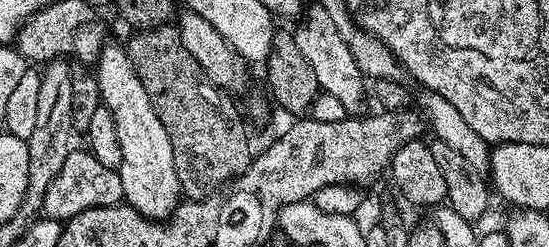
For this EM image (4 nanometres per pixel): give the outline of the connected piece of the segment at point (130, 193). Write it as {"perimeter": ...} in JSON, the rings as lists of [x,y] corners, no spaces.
{"perimeter":[[[110,44],[103,49],[96,63],[96,77],[102,105],[112,112],[112,120],[116,120],[116,136],[120,139],[117,171],[125,205],[136,208],[136,212],[146,218],[165,220],[171,217],[180,201],[172,140],[168,140],[168,132],[164,132],[164,124],[160,124],[160,116],[156,116],[152,100],[148,100],[148,92],[144,92],[144,84],[140,84],[140,76],[136,76],[130,57],[121,45]]]}

